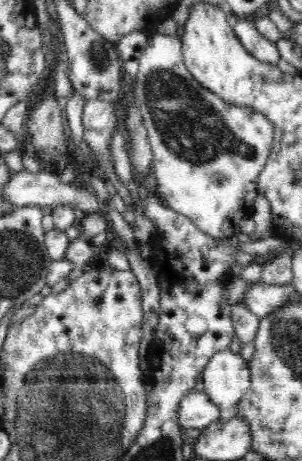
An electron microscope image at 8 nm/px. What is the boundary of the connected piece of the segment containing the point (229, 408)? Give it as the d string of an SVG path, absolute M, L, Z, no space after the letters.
M231 350L215 353L209 360L207 367L203 369L204 392L207 398L216 406L219 406L222 417L227 420L233 418L236 413L236 407L242 397L247 393L251 383L250 364L238 353Z

